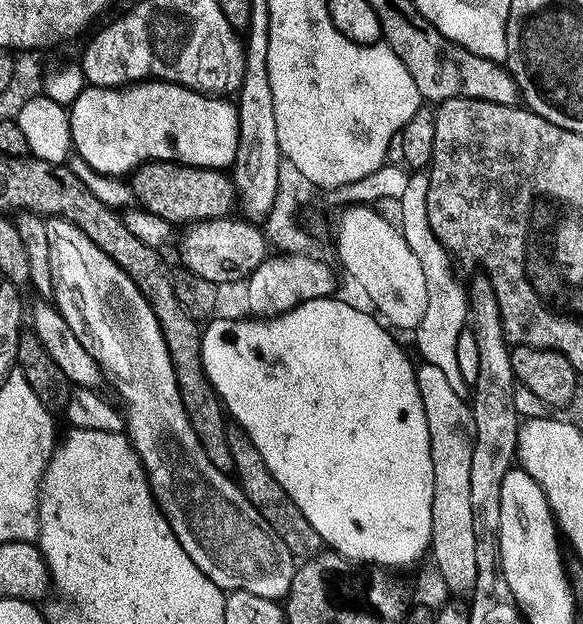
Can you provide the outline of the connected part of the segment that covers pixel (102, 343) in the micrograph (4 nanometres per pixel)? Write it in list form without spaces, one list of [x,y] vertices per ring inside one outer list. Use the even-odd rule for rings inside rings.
[[[54,217],[46,220],[49,241],[49,269],[53,273],[53,303],[61,317],[68,322],[81,345],[95,358],[103,372],[106,382],[115,386],[117,394],[123,398],[122,410],[125,412],[125,434],[131,446],[143,462],[143,472],[147,475],[147,484],[151,487],[151,496],[159,507],[159,512],[169,521],[177,541],[181,541],[181,549],[189,553],[189,561],[213,581],[225,593],[244,591],[257,593],[257,597],[282,600],[289,593],[291,582],[297,566],[296,556],[269,529],[265,517],[249,505],[245,493],[228,472],[217,469],[209,457],[205,457],[205,449],[201,449],[201,441],[197,441],[197,433],[193,433],[193,425],[189,425],[189,413],[185,413],[185,405],[181,405],[181,393],[177,389],[177,377],[173,369],[173,361],[169,361],[169,349],[165,349],[165,337],[161,337],[161,325],[157,325],[157,317],[153,317],[153,309],[149,309],[149,301],[133,285],[133,281],[104,251],[97,249],[77,225],[64,219]]]

